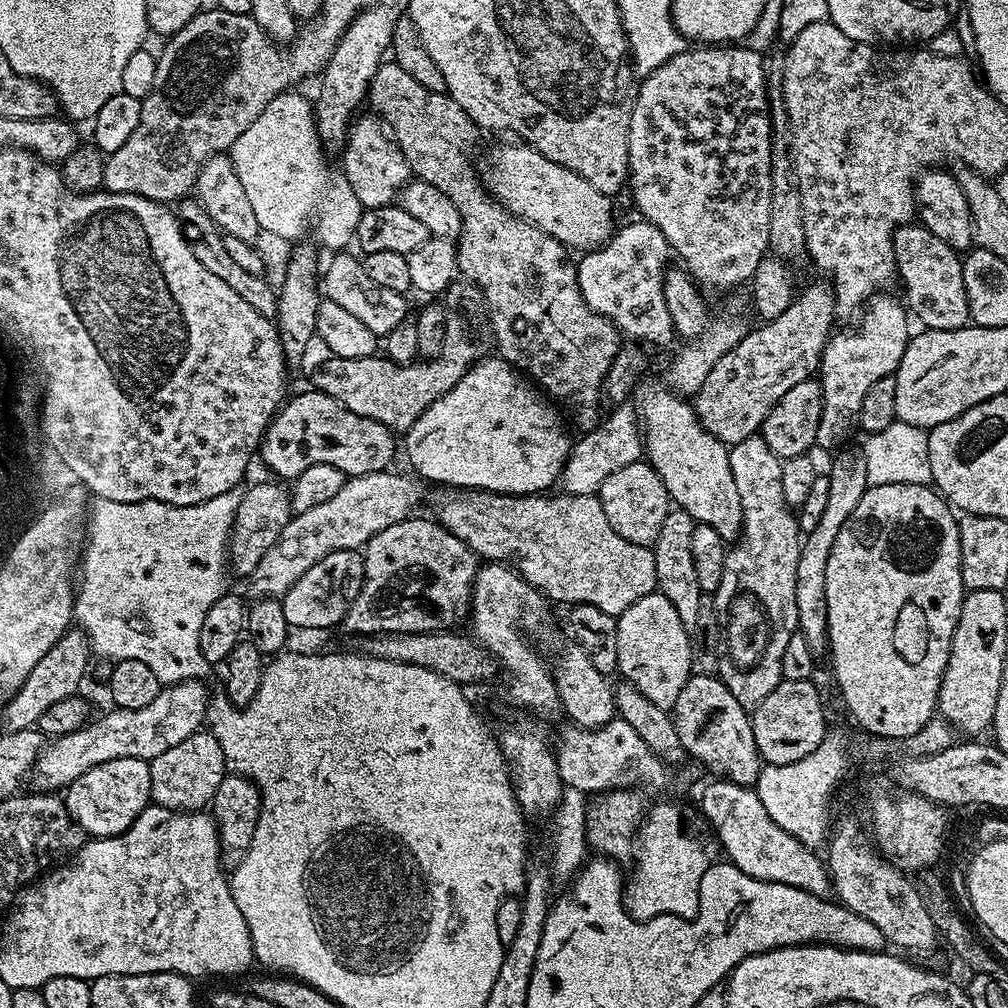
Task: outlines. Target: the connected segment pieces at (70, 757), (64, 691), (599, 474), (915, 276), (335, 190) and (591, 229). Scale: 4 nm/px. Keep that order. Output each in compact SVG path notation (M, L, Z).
M198 679L183 680L181 684L169 684L161 687L158 698L154 698L154 702L142 706L142 710L113 707L112 712L98 717L96 721L93 719L76 732L55 737L51 742L45 743L40 757L36 759L36 764L30 773L31 783L34 782L40 787L37 789L52 794L57 790L67 789L69 784L82 778L82 774L86 774L86 770L94 770L94 766L102 766L102 762L114 762L114 758L138 758L150 762L154 758L158 758L158 754L170 750L170 746L178 746L178 742L186 742L186 738L201 731L206 724L210 695L208 696L208 688L204 683L203 679Z
M69 630L46 654L42 654L42 662L30 670L26 682L18 691L13 693L11 700L3 705L5 732L17 732L36 726L39 718L50 706L64 698L70 698L81 691L80 683L84 680L84 675L88 672L88 663L94 660L92 643L88 641L88 633L83 630Z
M624 402L612 413L605 415L594 428L583 433L584 437L573 443L568 461L560 471L559 487L569 496L590 496L599 493L602 482L614 474L614 470L622 470L622 466L630 466L644 456L644 441L642 439L642 424L638 412L631 403Z
M913 222L896 229L892 236L896 275L904 283L906 308L913 317L921 320L925 329L958 330L969 323L967 290L963 285L963 266L957 249L951 248L942 238Z
M289 90L275 96L262 110L262 114L254 120L253 125L245 133L240 134L238 141L232 144L229 156L235 173L245 187L250 206L257 215L260 230L273 232L284 241L294 242L301 239L306 228L314 223L322 246L324 244L332 248L331 250L342 250L348 246L348 242L350 244L355 239L363 208L355 197L350 182L346 181L344 172L332 170L322 154L324 148L316 130L313 103L295 92Z
M512 143L516 144L500 144L493 150L492 169L489 170L488 176L486 172L487 187L498 203L503 204L507 212L513 212L518 218L538 226L569 250L577 248L577 253L583 254L607 244L618 224L618 221L612 217L613 197L594 190L594 186L590 186L586 178L574 174L574 170L558 162L550 162L550 158L538 154L538 150L534 150L531 144Z

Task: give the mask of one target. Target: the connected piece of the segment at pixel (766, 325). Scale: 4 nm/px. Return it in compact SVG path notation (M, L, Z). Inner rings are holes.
M827 283L812 284L804 293L801 291L790 306L786 306L786 314L778 314L778 318L763 321L759 325L761 328L756 328L753 332L752 329L745 331L738 346L734 346L730 354L722 354L722 358L714 362L714 370L706 374L706 382L702 382L695 394L696 416L705 430L729 446L742 442L742 438L757 435L761 431L764 419L774 406L777 406L779 399L792 386L811 380L817 375L824 347L834 332L832 322L837 318L836 293Z

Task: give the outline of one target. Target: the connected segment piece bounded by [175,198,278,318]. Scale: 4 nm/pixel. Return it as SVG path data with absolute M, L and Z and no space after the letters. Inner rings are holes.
M185 198L179 201L175 213L180 222L182 234L188 240L194 258L198 258L198 262L202 262L202 266L206 266L206 270L210 270L210 274L222 278L222 282L226 282L226 286L230 286L230 290L234 290L234 294L238 294L238 298L250 302L250 306L254 306L254 310L258 310L258 314L269 318L275 317L278 299L277 289L273 285L271 288L264 281L263 275L255 276L250 274L250 270L242 270L242 266L238 266L238 262L234 262L234 258L230 258L230 253L226 251L224 233L212 221L210 214L206 214L206 210L200 205L200 201L195 198Z

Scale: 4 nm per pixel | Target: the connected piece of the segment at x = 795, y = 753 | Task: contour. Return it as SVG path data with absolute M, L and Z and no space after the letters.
M781 679L780 684L774 686L774 690L766 694L766 698L762 698L760 705L751 709L754 742L758 746L758 754L764 764L786 766L818 750L829 728L824 721L824 700L814 685L812 680L790 682Z

